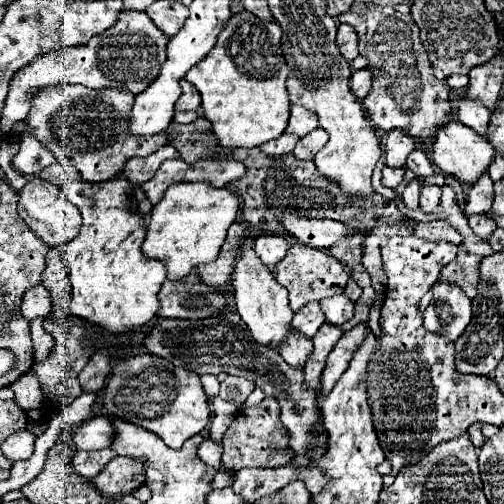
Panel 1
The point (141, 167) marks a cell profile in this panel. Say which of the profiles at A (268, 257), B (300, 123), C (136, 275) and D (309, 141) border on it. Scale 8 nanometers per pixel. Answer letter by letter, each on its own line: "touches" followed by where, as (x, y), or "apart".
A: apart
B: apart
C: touches (127, 178)
D: apart

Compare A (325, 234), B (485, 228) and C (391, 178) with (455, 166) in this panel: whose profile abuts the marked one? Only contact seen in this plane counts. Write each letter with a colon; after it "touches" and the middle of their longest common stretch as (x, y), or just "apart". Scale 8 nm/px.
A: apart
B: apart
C: apart

